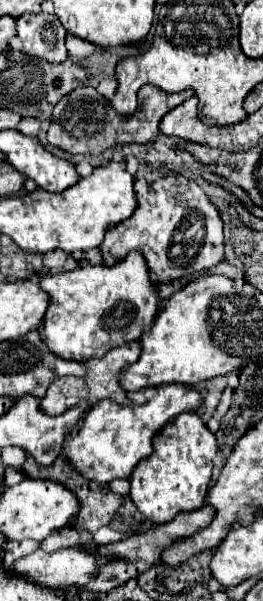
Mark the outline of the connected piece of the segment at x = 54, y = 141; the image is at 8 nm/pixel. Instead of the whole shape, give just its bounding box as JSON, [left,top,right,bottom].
[47,85,193,155]

